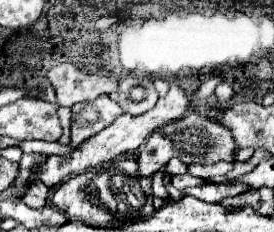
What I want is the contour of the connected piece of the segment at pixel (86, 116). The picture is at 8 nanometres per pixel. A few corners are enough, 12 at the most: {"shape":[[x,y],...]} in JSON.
{"shape":[[110,96],[74,104],[72,146],[110,126],[122,108]]}

